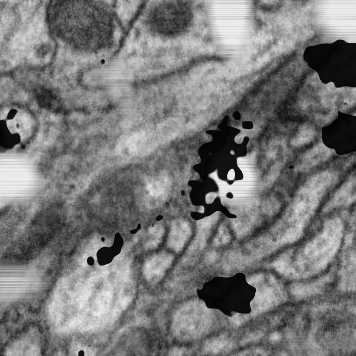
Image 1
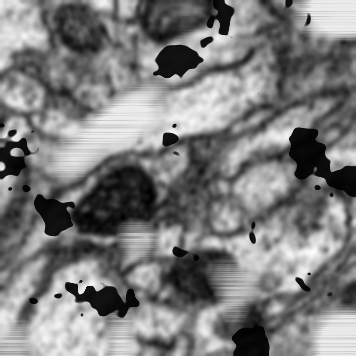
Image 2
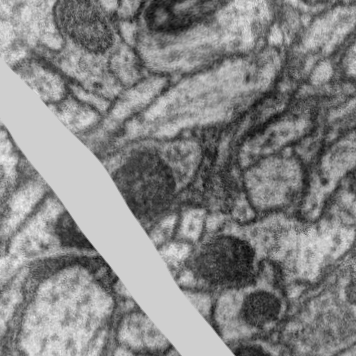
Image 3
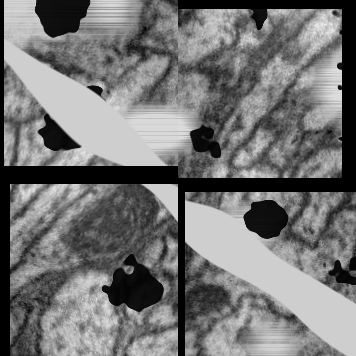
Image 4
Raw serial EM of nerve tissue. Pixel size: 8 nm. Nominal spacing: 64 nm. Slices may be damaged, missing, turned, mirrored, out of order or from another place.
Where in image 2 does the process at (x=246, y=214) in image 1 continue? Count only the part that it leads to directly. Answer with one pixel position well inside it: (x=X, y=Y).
(x=263, y=186)

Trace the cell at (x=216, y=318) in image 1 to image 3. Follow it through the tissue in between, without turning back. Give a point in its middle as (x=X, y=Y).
(x=149, y=334)

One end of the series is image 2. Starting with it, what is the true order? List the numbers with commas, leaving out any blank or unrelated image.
2, 3, 4, 1

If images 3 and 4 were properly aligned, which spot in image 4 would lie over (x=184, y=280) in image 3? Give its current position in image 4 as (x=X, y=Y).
(x=156, y=324)

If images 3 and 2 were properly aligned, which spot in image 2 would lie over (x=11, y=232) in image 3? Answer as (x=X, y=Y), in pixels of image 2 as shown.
(x=29, y=219)

